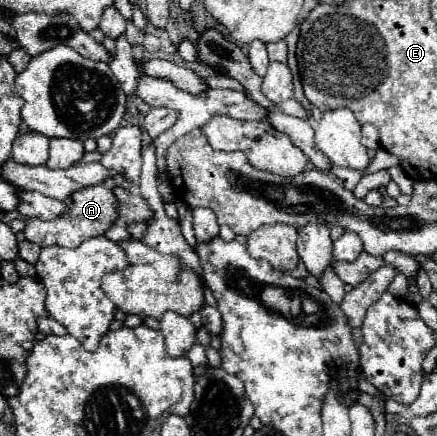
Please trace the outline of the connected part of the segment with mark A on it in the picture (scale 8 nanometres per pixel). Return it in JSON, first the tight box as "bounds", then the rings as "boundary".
{"bounds":[25,174,131,248],"boundary":[[[121,174],[107,178],[105,182],[97,184],[97,186],[89,186],[83,188],[79,192],[75,192],[71,196],[71,206],[65,214],[61,214],[61,218],[55,220],[39,220],[39,218],[29,218],[27,220],[27,230],[25,236],[29,242],[39,244],[41,248],[45,246],[65,246],[65,248],[77,248],[81,242],[85,242],[87,238],[93,236],[103,236],[105,230],[117,220],[117,210],[115,210],[115,194],[113,194],[113,186],[125,186],[129,188],[131,184],[125,182],[125,178],[121,178]]]}

